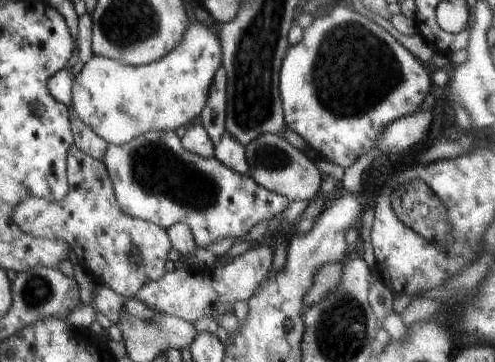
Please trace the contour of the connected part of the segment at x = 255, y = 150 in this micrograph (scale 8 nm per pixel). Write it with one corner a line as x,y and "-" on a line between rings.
265,134
256,137
244,147
249,166
249,175
261,187
288,197
290,201
311,201
321,194
321,176
315,162
306,152
298,150
282,136

